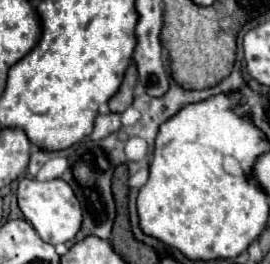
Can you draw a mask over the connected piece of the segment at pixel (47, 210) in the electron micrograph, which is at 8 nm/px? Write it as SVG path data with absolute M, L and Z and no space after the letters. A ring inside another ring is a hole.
M23 178L17 188L17 204L25 220L31 222L31 226L47 244L55 246L61 242L69 242L75 238L75 234L81 228L81 206L77 204L75 194L65 180L57 178L57 180L39 182L35 178Z

